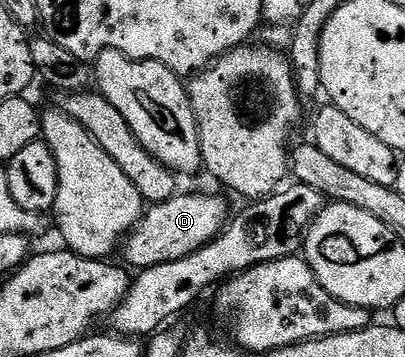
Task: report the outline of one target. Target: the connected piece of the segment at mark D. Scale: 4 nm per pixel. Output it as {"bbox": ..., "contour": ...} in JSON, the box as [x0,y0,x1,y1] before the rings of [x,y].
{"bbox":[121,193,229,271],"contour":[[[182,193],[170,197],[168,201],[154,202],[127,234],[121,245],[121,254],[124,257],[122,260],[132,270],[142,271],[161,263],[185,259],[223,232],[223,226],[229,220],[225,198],[214,197],[211,193]]]}

